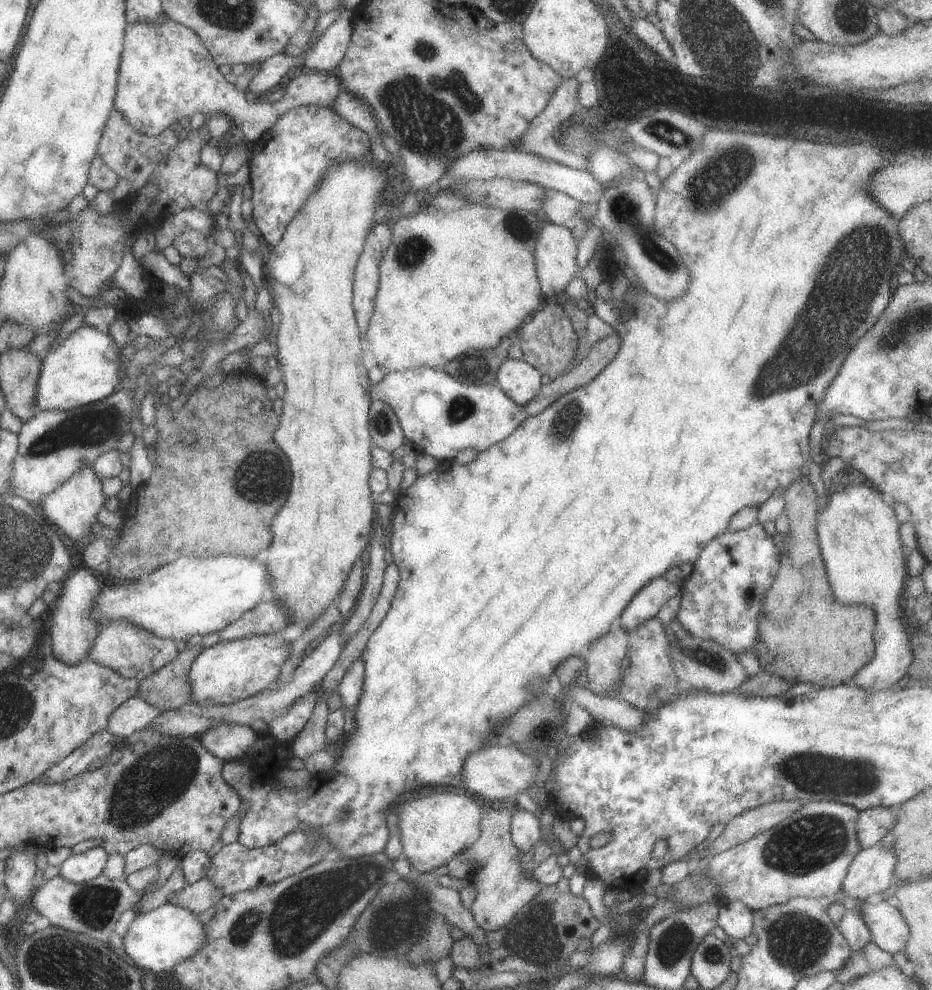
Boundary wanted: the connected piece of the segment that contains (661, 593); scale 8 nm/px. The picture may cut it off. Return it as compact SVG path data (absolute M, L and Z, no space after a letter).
M664 576L654 578L651 582L643 585L643 588L629 600L625 610L619 615L618 627L631 634L641 622L656 616L659 608L669 598L680 593L680 586L667 582Z

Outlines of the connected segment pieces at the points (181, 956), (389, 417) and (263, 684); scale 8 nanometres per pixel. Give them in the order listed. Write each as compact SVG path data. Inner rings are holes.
M166 902L155 909L141 912L137 918L131 920L125 936L121 938L121 950L129 956L139 970L151 972L165 972L187 958L191 958L203 948L205 930L203 924L197 920L197 914L191 910Z
M372 399L368 410L368 430L372 440L372 446L388 453L393 452L403 442L401 427L395 413L377 399Z
M279 632L269 634L252 634L225 642L217 641L212 646L202 649L191 662L187 680L191 684L191 703L199 704L201 700L211 700L213 704L226 705L249 698L259 692L266 692L267 686L278 678L281 666L291 654L290 642L284 640Z

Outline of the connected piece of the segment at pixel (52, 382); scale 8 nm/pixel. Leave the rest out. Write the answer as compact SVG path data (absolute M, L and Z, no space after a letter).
M81 325L65 340L51 346L40 357L40 367L35 384L35 410L71 410L97 402L119 388L122 362L111 336L93 326Z

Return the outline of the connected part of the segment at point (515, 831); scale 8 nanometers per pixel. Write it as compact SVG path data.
M515 806L510 818L511 842L517 846L517 850L525 854L539 841L539 821L537 816L527 812L519 806Z

